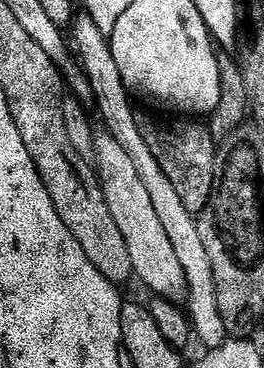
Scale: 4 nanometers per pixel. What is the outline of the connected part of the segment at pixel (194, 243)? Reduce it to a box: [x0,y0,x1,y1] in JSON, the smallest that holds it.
[70,17,229,351]

